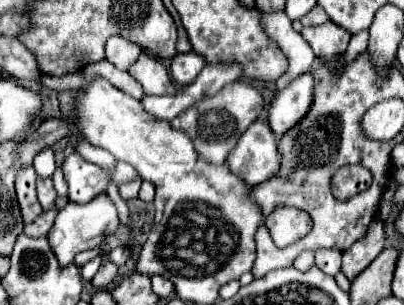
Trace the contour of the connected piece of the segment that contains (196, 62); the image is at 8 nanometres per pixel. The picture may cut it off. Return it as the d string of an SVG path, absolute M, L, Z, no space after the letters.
M195 51L177 53L171 63L171 77L179 85L189 85L191 81L195 81L195 77L199 75L199 71L203 69L205 63L207 63L205 57Z

